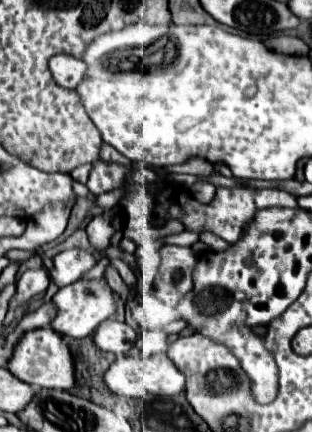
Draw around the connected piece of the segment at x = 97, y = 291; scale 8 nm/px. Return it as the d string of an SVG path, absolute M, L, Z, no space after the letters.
M104 278L94 280L94 282L78 280L66 288L60 288L54 294L52 302L56 306L56 316L50 322L52 330L62 336L72 336L72 338L90 336L104 320L108 320L114 314L114 296L112 296L112 290L106 286Z

